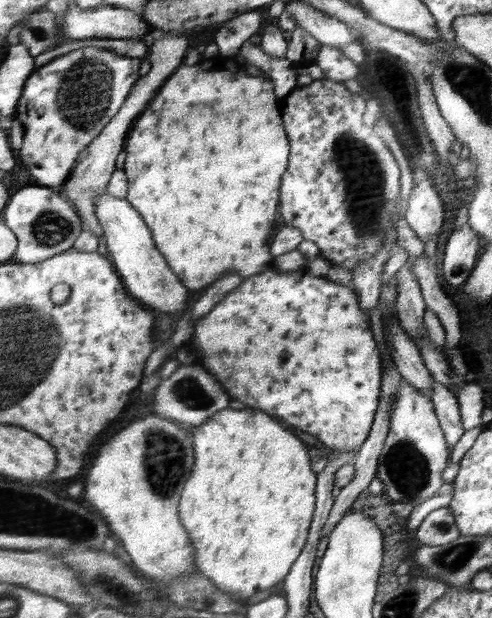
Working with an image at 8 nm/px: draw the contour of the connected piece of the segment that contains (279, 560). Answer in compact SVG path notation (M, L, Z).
M229 406L214 413L213 417L203 423L203 427L201 425L195 427L193 441L197 441L197 469L193 469L193 477L189 477L189 485L184 485L185 497L180 497L180 502L181 521L185 521L184 529L189 529L189 538L192 539L193 548L196 551L195 569L197 573L209 578L219 590L227 592L233 599L248 601L256 593L269 590L279 581L285 580L307 545L309 529L314 519L313 507L316 507L315 473L311 465L309 447L293 433L289 433L289 430L281 426L279 421L271 419L267 413L257 409L251 411L251 408L237 410Z

